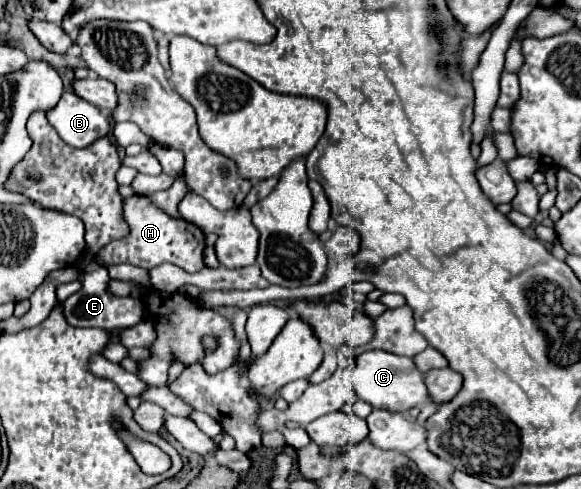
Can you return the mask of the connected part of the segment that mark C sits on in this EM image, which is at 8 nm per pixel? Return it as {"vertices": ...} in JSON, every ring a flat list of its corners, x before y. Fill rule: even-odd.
{"vertices":[[365,351,357,357,353,369,345,373,345,383,355,389,357,397,375,409,385,411,409,411,415,405,427,401,427,389,423,385,423,375,415,369,413,359,391,355,387,351]]}

